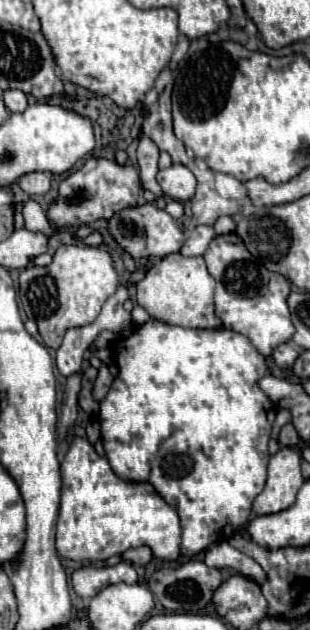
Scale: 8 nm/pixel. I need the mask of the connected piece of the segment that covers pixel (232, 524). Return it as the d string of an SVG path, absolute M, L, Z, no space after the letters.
M149 320L147 324L135 328L129 338L117 342L115 350L117 350L119 374L117 374L111 390L107 392L107 396L101 400L101 412L99 412L101 438L103 438L107 460L119 478L123 478L125 482L141 484L141 482L149 482L149 474L153 470L153 464L151 464L153 456L165 458L169 454L189 454L189 458L193 460L191 472L187 472L187 474L181 472L179 488L159 488L159 494L179 514L179 520L181 520L181 554L187 558L199 556L211 544L231 538L237 528L241 528L243 524L249 522L251 502L261 492L261 486L265 486L265 466L269 462L267 442L271 438L271 426L275 420L275 406L269 402L269 398L257 386L257 378L267 374L265 358L255 350L255 346L243 334L237 334L233 330L225 330L225 328L221 328L221 330L191 330L191 328L181 328L181 326L169 326L169 324L157 322L157 320Z

